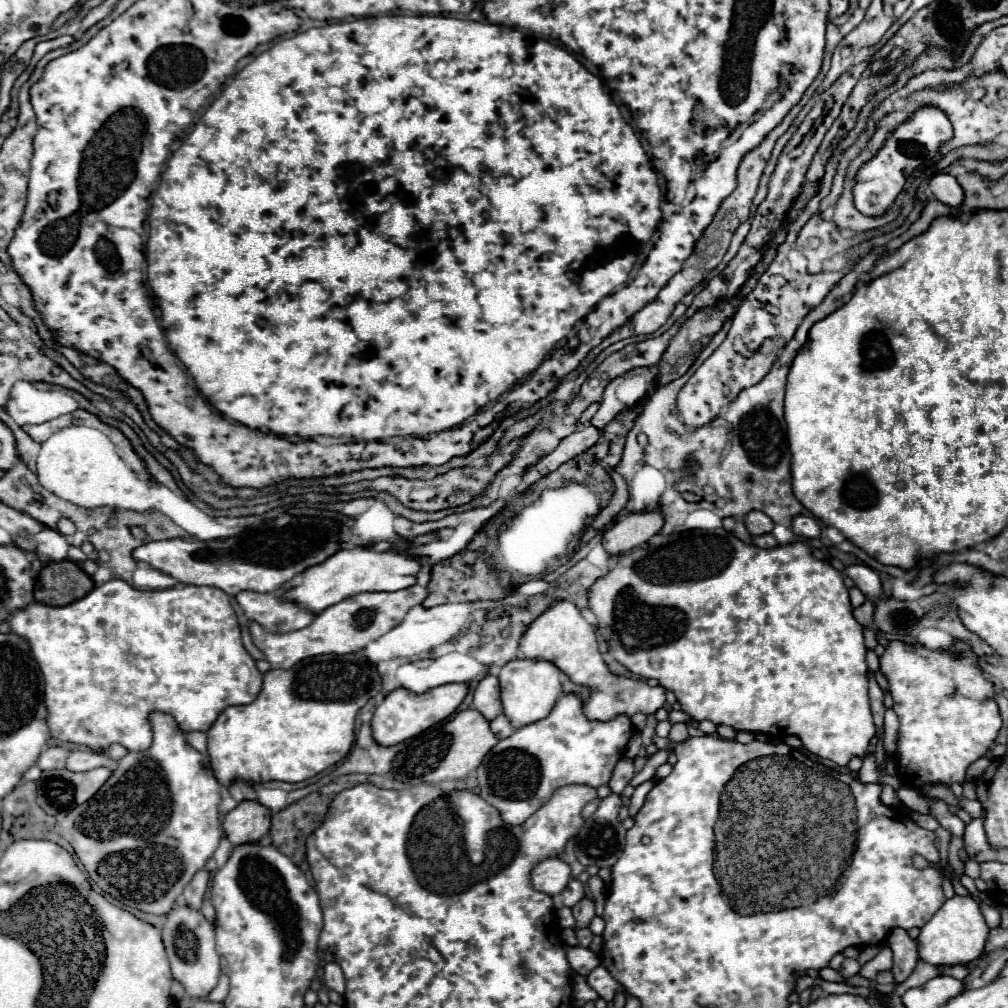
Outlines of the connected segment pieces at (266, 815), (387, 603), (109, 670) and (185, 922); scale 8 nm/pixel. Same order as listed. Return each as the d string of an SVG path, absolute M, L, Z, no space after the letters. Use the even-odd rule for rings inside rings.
M255 800L239 802L223 820L225 836L233 846L259 842L271 828L271 810Z
M419 584L397 592L363 592L325 608L307 628L283 634L259 630L253 636L253 644L263 652L263 656L271 662L273 668L293 668L299 660L319 654L357 652L363 650L369 642L387 634L391 628L395 628L405 618L409 608L421 604L425 596L427 590L421 588Z
M115 578L95 586L85 598L67 606L31 602L11 612L7 624L15 634L29 640L33 658L41 666L51 736L91 750L107 750L115 742L133 752L147 750L153 736L147 716L153 710L171 714L183 732L207 732L225 708L251 704L261 690L263 676L241 642L229 596L219 588L137 590L125 580Z
M175 904L167 914L167 920L161 928L163 944L171 964L173 978L181 982L189 996L205 998L219 980L219 954L215 950L215 932L213 922L209 922L199 910L189 908L187 904ZM179 908L179 910L177 910Z

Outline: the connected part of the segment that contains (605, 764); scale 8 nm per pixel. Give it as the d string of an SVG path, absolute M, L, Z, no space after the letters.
M563 694L557 704L553 706L551 714L539 722L521 726L513 732L513 736L499 740L489 754L483 758L481 766L477 768L479 780L479 794L501 812L501 818L507 824L519 826L523 824L541 804L545 804L553 790L565 784L587 784L599 788L609 782L613 770L623 756L623 750L633 734L633 724L629 716L615 716L613 720L589 720L583 714L583 700L579 694Z

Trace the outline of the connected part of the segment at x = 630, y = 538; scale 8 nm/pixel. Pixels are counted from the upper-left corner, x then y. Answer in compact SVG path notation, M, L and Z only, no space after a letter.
M643 510L627 514L609 526L603 534L603 546L609 554L617 556L635 546L645 544L663 526L663 514L659 510Z

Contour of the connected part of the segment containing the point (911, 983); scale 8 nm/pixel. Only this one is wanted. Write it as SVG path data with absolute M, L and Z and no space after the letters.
M919 960L919 962L917 962L917 966L915 966L915 970L913 970L913 974L911 974L903 984L895 986L895 994L897 994L897 996L903 996L903 992L905 992L905 990L909 990L909 988L917 988L917 986L921 986L921 984L929 982L933 976L939 976L939 974L941 974L941 970L943 970L943 966L925 964L923 960Z

